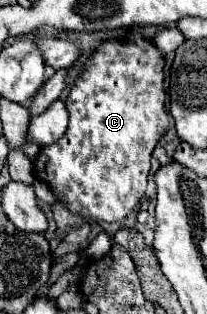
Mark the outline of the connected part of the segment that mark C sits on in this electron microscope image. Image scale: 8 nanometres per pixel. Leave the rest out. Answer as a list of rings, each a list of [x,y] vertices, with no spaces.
[[[131,35],[125,41],[105,41],[87,61],[81,77],[71,87],[65,101],[69,111],[67,133],[59,141],[39,151],[33,161],[33,173],[35,179],[45,183],[57,195],[57,201],[73,215],[99,223],[119,223],[141,203],[151,169],[149,161],[153,147],[167,131],[171,121],[169,113],[165,111],[163,65],[165,55],[141,35]]]

